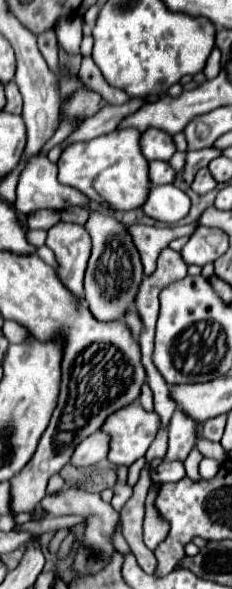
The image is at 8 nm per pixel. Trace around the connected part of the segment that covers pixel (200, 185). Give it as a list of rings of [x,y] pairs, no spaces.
[[[204,167],[204,169],[200,169],[196,173],[196,177],[194,177],[194,181],[192,181],[190,187],[192,187],[194,193],[204,195],[204,193],[208,193],[208,191],[212,191],[216,187],[216,181],[210,177],[210,171]]]

